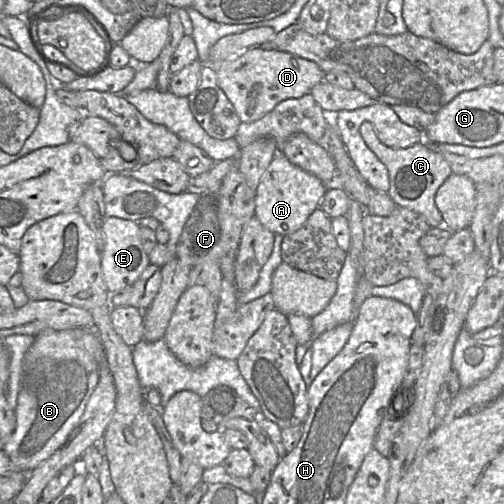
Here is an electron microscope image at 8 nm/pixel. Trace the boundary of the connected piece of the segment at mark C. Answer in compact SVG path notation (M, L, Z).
M367 121L361 124L360 134L366 145L387 167L390 180L388 194L396 206L406 207L421 214L430 227L444 226L442 215L436 206L435 195L453 172L443 155L425 140L408 148L390 148L378 139L373 125Z

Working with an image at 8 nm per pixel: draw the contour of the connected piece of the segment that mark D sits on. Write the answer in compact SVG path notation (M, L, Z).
M251 48L233 60L223 61L216 68L218 85L234 106L240 121L261 119L286 99L301 98L325 80L325 72L317 63L295 54L263 48Z

